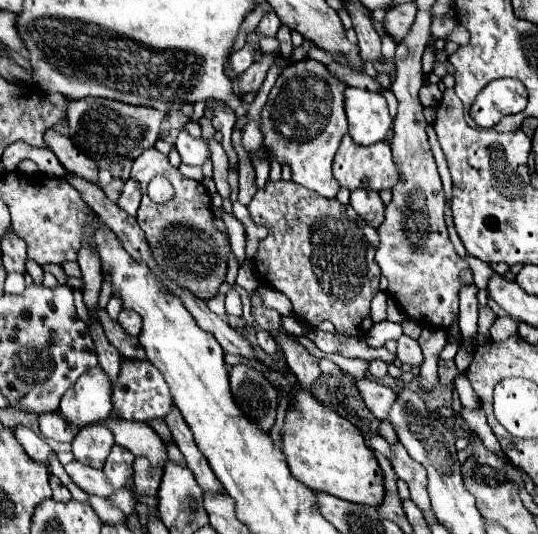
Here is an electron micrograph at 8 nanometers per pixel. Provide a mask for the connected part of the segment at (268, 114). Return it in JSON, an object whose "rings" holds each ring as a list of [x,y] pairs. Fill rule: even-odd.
{"rings":[[[299,61],[295,65],[287,65],[277,77],[259,117],[263,147],[251,153],[257,159],[265,159],[267,163],[277,161],[281,165],[289,165],[292,181],[327,199],[333,199],[339,191],[339,183],[331,175],[331,163],[343,135],[347,133],[347,117],[343,109],[345,87],[347,87],[345,83],[331,77],[331,73],[317,61]],[[295,83],[301,83],[301,85],[313,83],[311,93],[309,93],[309,87],[305,87],[305,95],[309,97],[301,97],[301,99],[295,97]],[[291,105],[297,107],[295,113]]]}

